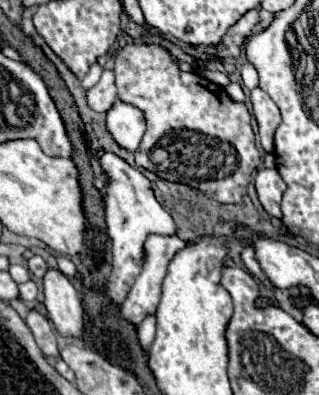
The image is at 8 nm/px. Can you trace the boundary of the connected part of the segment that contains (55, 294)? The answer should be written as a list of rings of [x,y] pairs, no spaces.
[[[49,268],[43,276],[43,294],[47,316],[59,334],[79,338],[83,326],[83,304],[71,280],[61,270]]]

